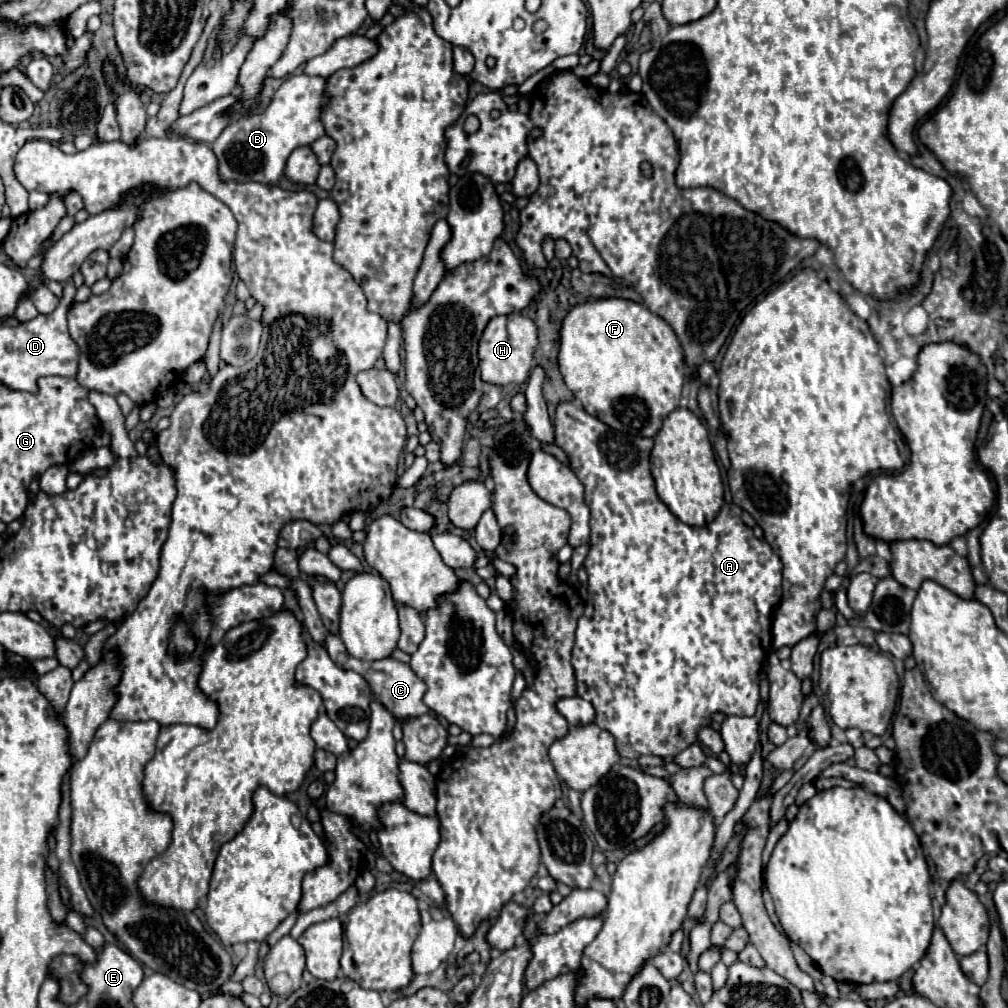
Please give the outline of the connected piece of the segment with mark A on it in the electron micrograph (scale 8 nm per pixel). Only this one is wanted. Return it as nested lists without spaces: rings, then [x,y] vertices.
[[[562,402],[556,408],[554,418],[554,444],[558,444],[570,460],[570,468],[580,478],[580,482],[586,488],[586,504],[590,508],[590,552],[584,560],[584,568],[588,574],[588,602],[586,610],[578,620],[576,628],[576,644],[572,650],[572,666],[576,672],[576,684],[578,684],[578,696],[588,700],[596,708],[596,724],[610,732],[616,738],[618,754],[624,758],[638,758],[642,754],[652,756],[676,756],[684,748],[696,742],[696,732],[704,726],[710,726],[714,712],[726,712],[732,716],[754,716],[756,706],[760,702],[758,682],[760,682],[760,670],[764,668],[770,652],[772,652],[772,612],[778,608],[782,600],[782,564],[780,556],[768,548],[768,542],[762,538],[756,538],[752,528],[748,528],[740,512],[742,508],[736,504],[724,504],[718,512],[716,520],[696,528],[684,524],[680,518],[676,518],[668,506],[658,498],[654,480],[650,474],[650,450],[654,440],[652,438],[626,438],[616,436],[612,428],[608,428],[598,418],[584,412],[574,402]]]

